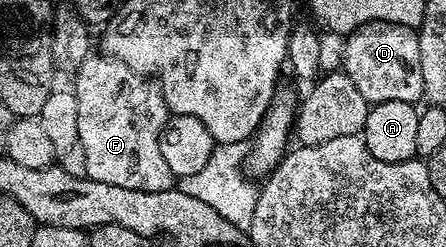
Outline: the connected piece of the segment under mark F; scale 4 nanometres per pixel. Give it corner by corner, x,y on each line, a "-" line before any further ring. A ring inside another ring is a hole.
90,54
82,64
76,65
77,77
71,90
79,102
79,142
83,142
85,175
95,182
107,182
110,186
127,186
127,190
158,192
174,187
175,177
167,170
167,162
159,150
159,134
171,113
156,80
131,70
113,56

